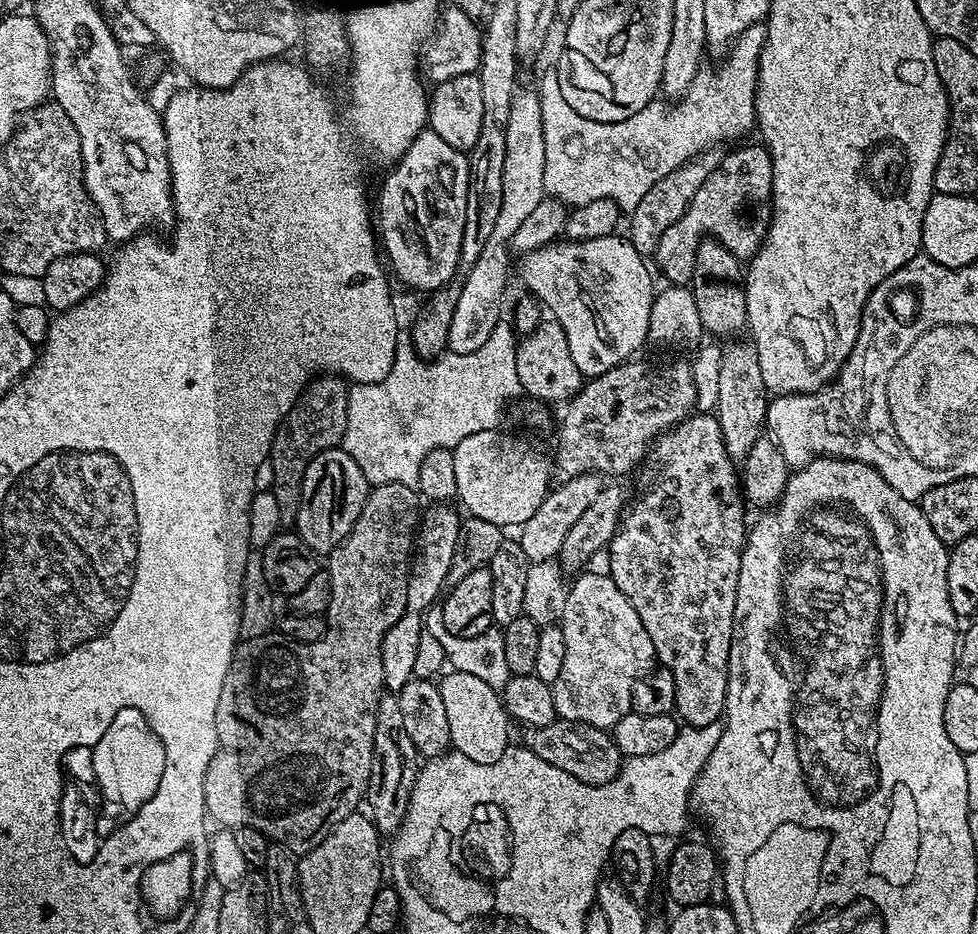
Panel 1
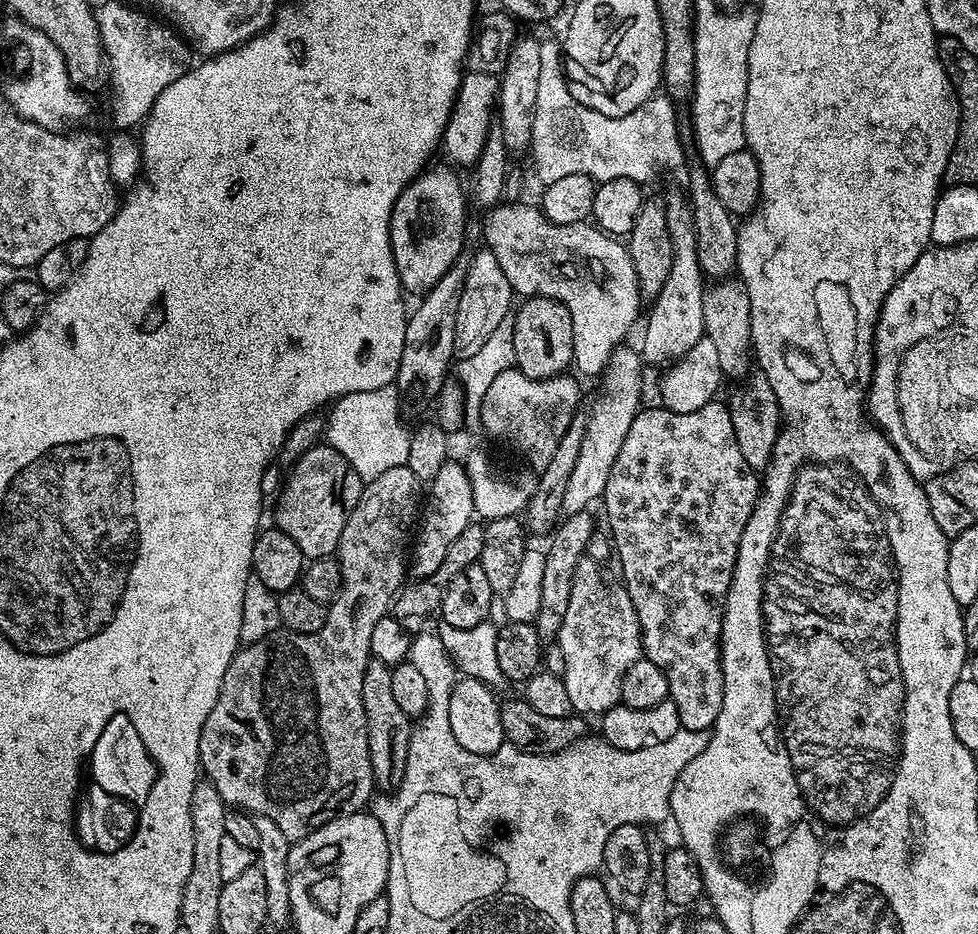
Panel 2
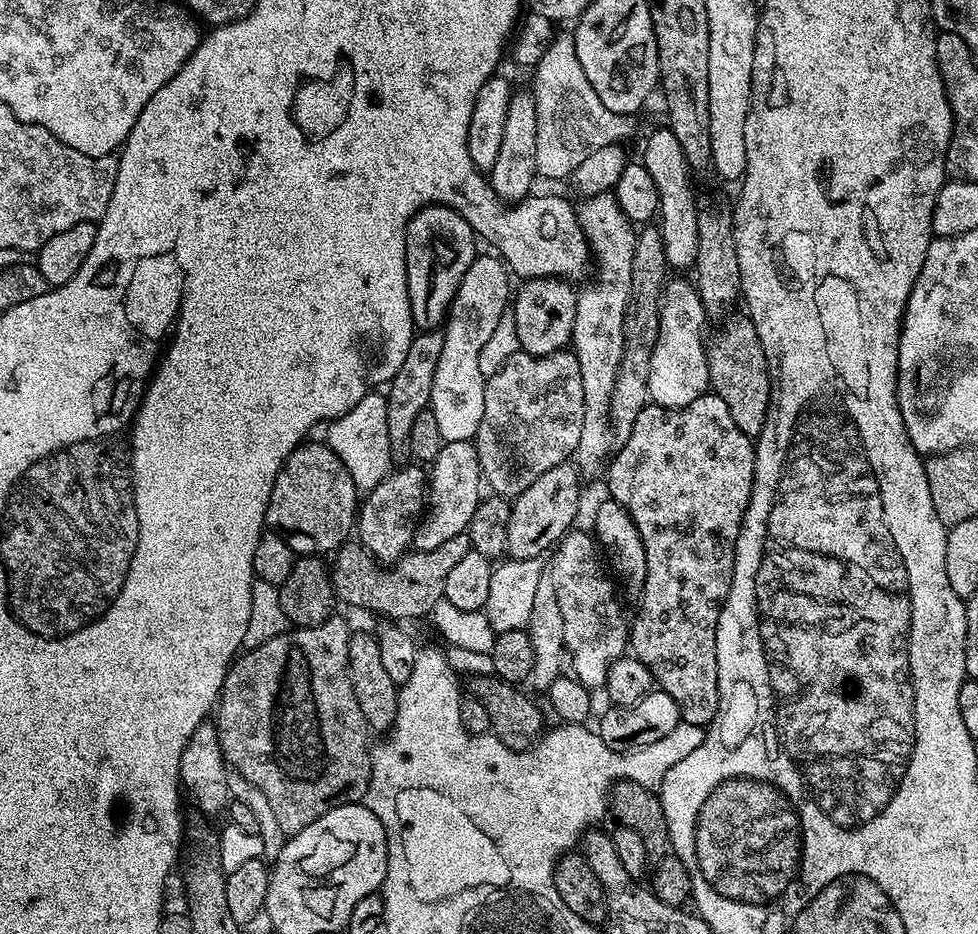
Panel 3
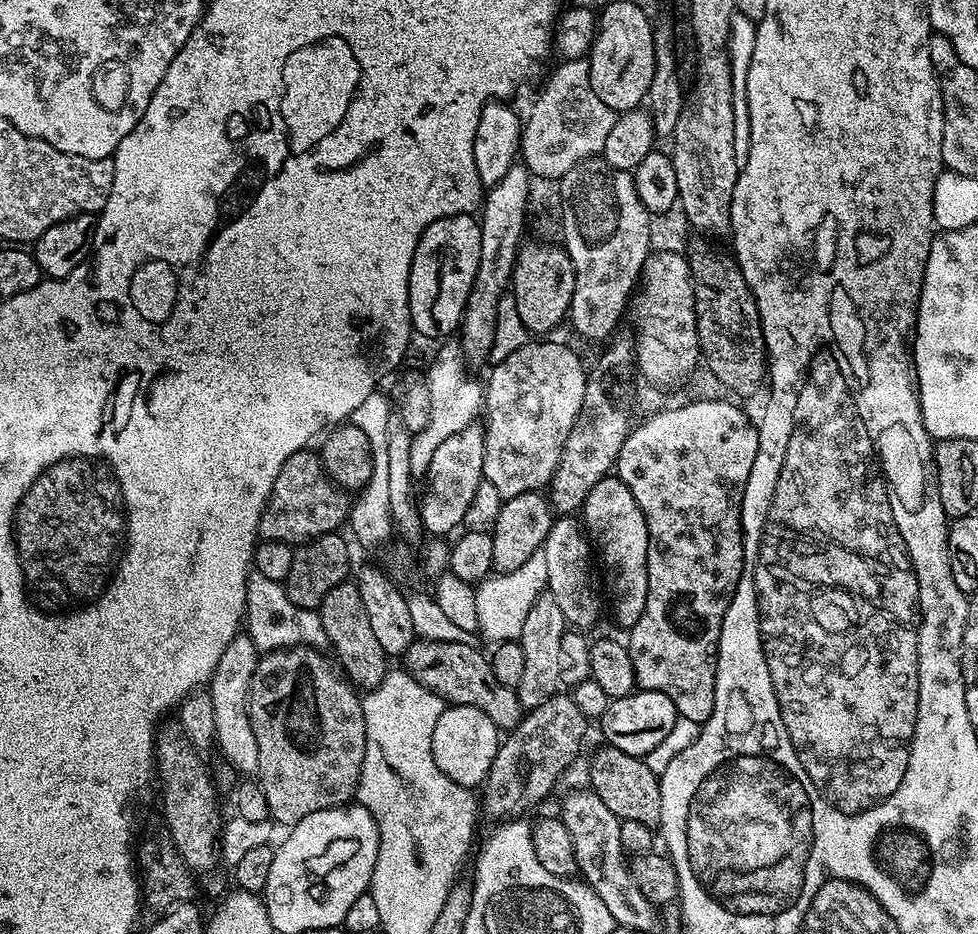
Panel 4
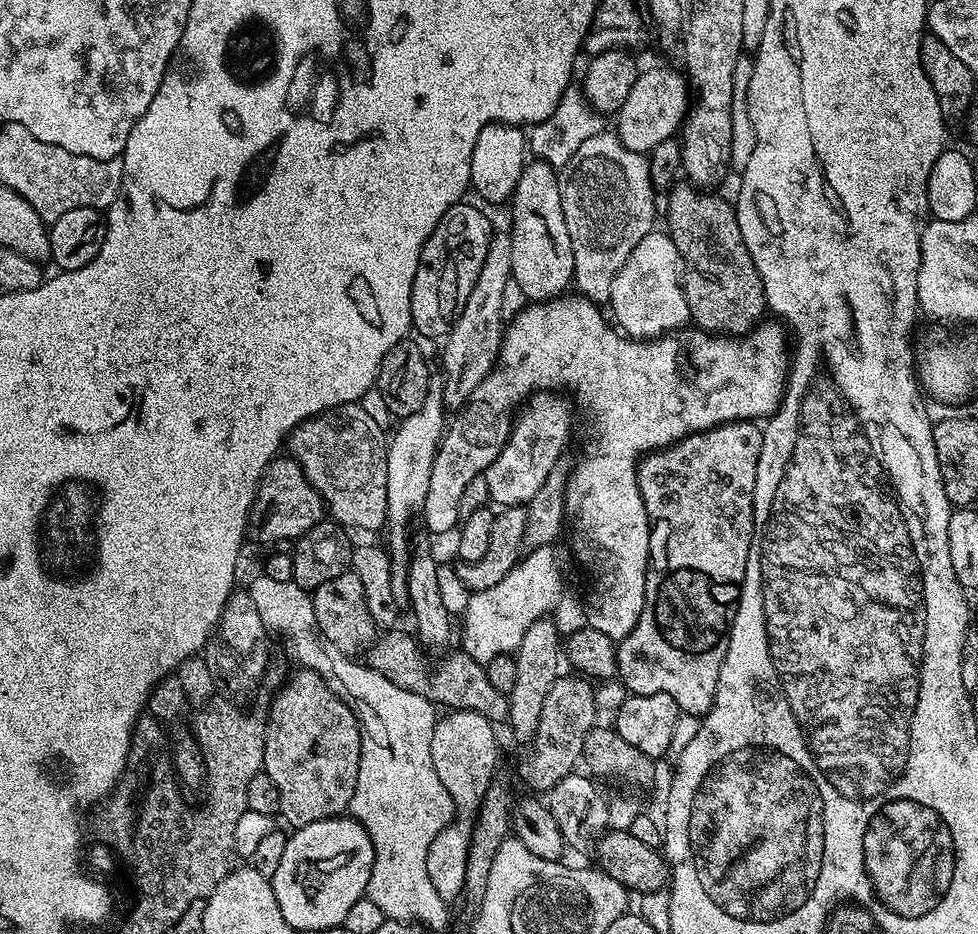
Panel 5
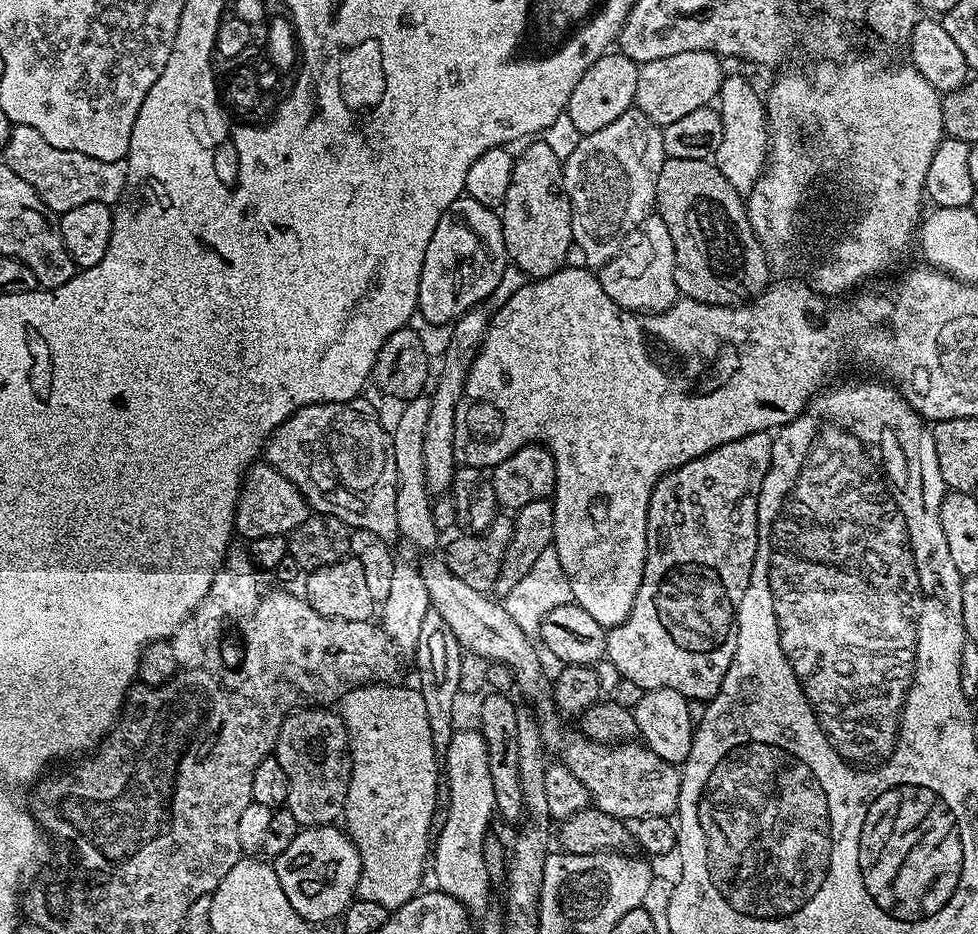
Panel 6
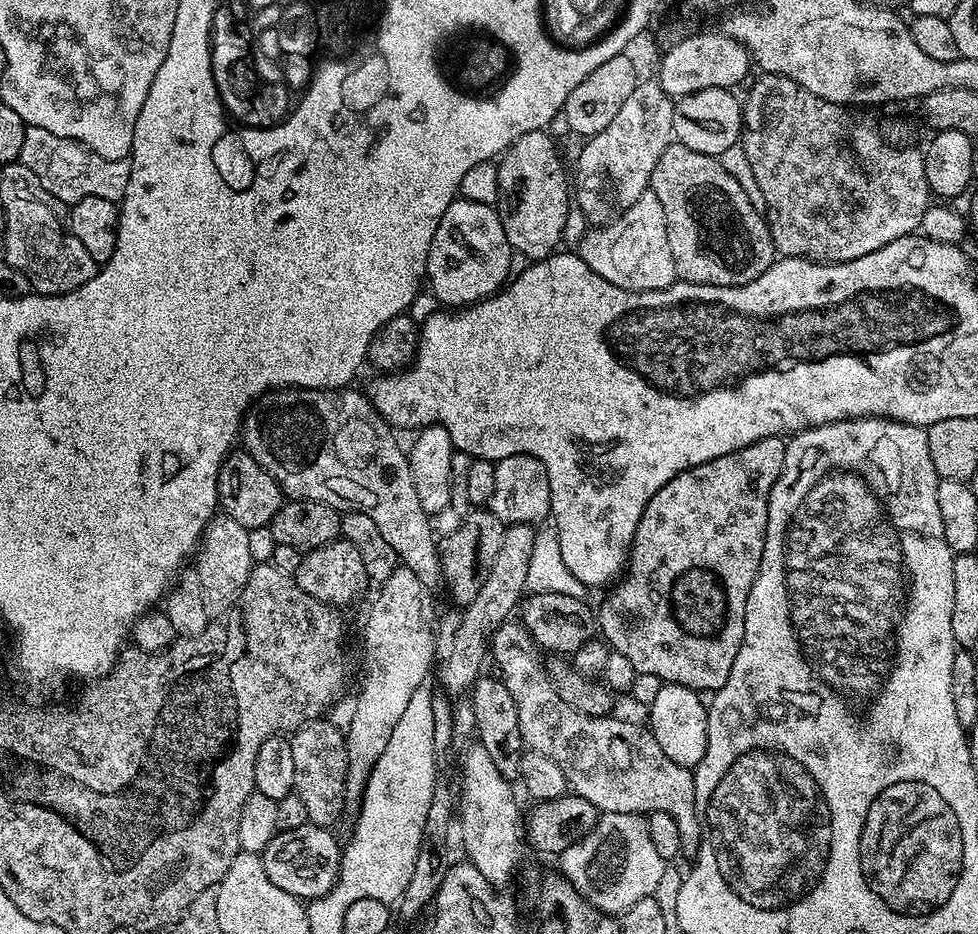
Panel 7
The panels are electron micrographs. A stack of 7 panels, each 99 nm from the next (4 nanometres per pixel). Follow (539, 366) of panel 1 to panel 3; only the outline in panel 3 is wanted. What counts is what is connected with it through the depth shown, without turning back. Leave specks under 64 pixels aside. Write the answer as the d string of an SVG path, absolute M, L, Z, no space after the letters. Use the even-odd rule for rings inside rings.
M543 276L533 280L524 280L521 288L514 292L514 311L518 326L518 342L520 351L531 356L549 356L569 347L574 330L574 310L576 309L577 289L567 280L559 280L553 276Z

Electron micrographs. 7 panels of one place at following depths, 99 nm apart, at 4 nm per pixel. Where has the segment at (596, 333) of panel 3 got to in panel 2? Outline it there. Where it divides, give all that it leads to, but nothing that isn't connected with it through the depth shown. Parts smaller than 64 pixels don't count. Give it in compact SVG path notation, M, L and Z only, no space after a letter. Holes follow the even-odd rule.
M621 346L612 351L612 356L605 365L602 373L604 385L592 404L592 417L584 420L584 437L582 446L578 450L578 462L574 462L574 471L570 473L570 482L566 482L566 494L562 494L561 513L573 516L579 512L587 512L593 506L592 503L599 501L606 490L606 482L610 482L610 470L614 470L614 458L618 458L618 450L622 450L622 442L626 442L626 433L630 430L630 422L634 422L636 413L642 407L640 401L640 387L644 380L640 377L642 369L641 353L634 350L631 352L628 346Z

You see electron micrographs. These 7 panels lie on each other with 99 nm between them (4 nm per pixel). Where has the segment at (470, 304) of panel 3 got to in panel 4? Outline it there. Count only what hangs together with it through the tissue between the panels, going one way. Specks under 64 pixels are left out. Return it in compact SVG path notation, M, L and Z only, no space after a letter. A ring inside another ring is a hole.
M448 338L436 352L432 365L428 368L428 393L430 394L430 422L422 431L415 433L410 446L410 470L413 477L420 478L427 473L434 450L454 434L466 430L466 426L477 423L484 406L484 388L467 372L464 352L460 349L459 339Z

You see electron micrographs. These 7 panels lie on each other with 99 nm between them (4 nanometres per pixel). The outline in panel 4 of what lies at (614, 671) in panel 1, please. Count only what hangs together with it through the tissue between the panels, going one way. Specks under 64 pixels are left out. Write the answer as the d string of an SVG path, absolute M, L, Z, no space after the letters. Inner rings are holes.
M564 514L553 519L550 534L546 534L542 551L546 558L546 578L548 579L546 591L554 594L554 602L558 602L565 621L569 625L577 624L580 628L594 623L600 616L600 600L592 589L592 568L588 565L590 541L581 521L572 514Z

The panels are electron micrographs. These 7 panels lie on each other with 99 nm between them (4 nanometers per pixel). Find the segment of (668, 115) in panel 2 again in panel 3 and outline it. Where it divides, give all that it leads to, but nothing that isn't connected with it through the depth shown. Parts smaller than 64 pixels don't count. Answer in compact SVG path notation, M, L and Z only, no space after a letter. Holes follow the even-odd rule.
M553 35L535 65L536 109L538 110L538 158L536 171L548 180L571 176L581 162L594 150L607 148L620 142L632 132L631 115L617 116L602 106L602 98L594 94L594 86L576 62L575 35Z

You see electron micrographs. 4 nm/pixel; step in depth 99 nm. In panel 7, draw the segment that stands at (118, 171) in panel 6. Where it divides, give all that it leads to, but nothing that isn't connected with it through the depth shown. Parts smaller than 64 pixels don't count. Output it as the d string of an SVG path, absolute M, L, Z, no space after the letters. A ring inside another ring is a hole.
M29 127L25 130L18 160L19 163L30 166L30 170L38 174L42 186L46 186L46 190L50 190L50 194L64 206L76 204L82 198L106 198L117 202L123 200L132 169L128 160L102 158L102 154L94 154L74 140L50 134L50 130Z

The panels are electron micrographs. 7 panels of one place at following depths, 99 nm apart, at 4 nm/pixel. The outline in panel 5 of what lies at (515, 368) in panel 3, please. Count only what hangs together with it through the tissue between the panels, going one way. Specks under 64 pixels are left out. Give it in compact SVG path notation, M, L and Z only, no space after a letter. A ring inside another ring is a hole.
M552 390L533 392L517 411L506 446L502 446L498 458L490 462L483 474L488 487L488 499L493 505L500 504L496 506L501 509L527 506L530 498L538 494L542 482L546 482L550 470L554 470L554 466L565 455L564 447L568 444L574 408L560 396L563 395Z

